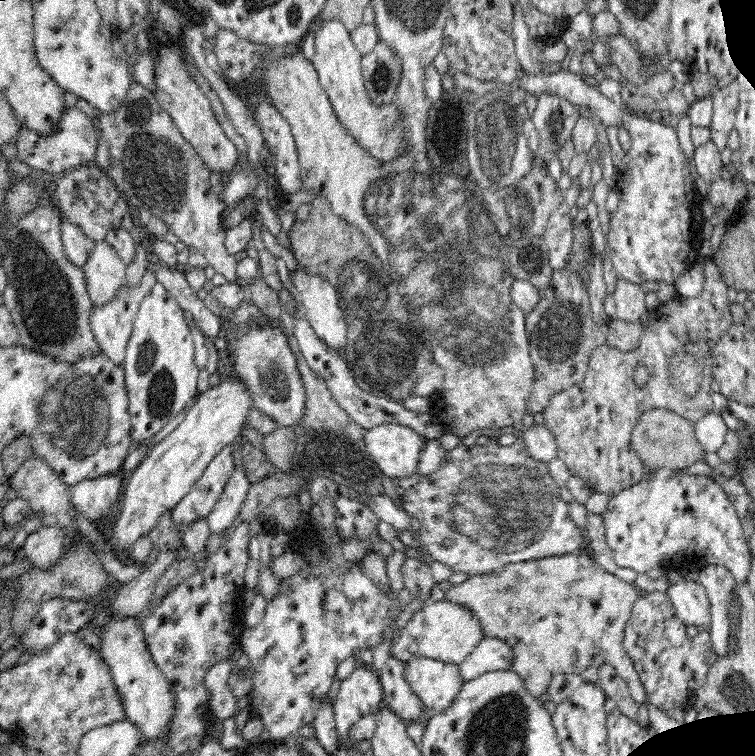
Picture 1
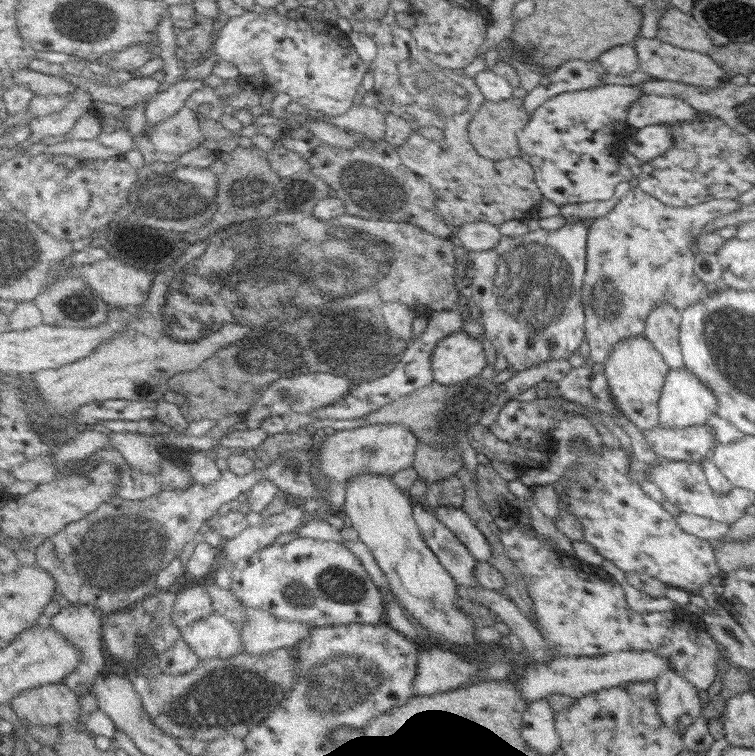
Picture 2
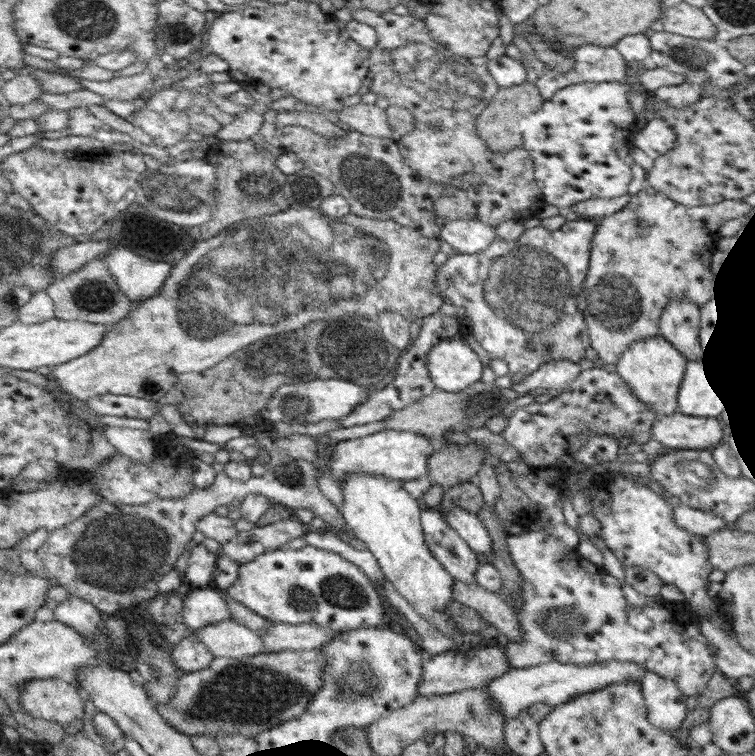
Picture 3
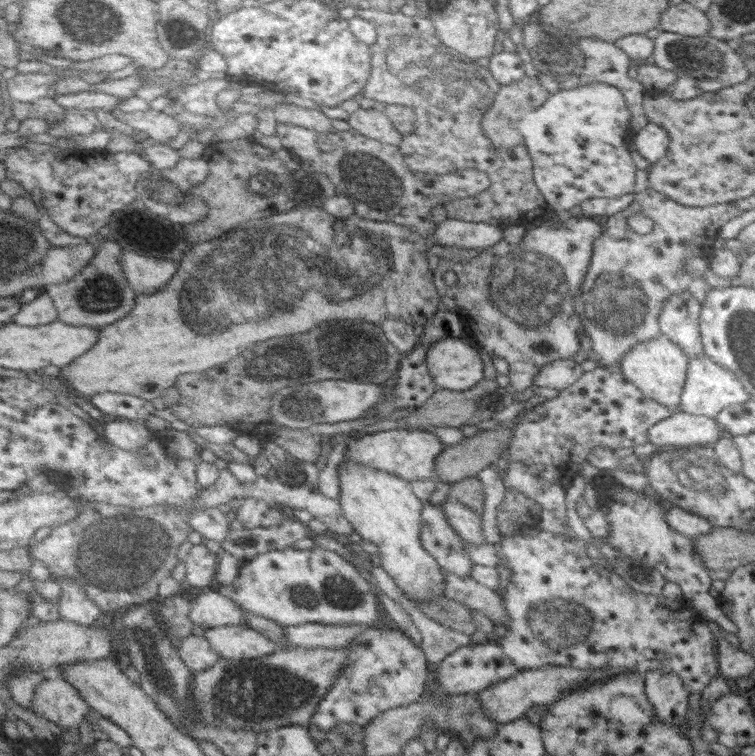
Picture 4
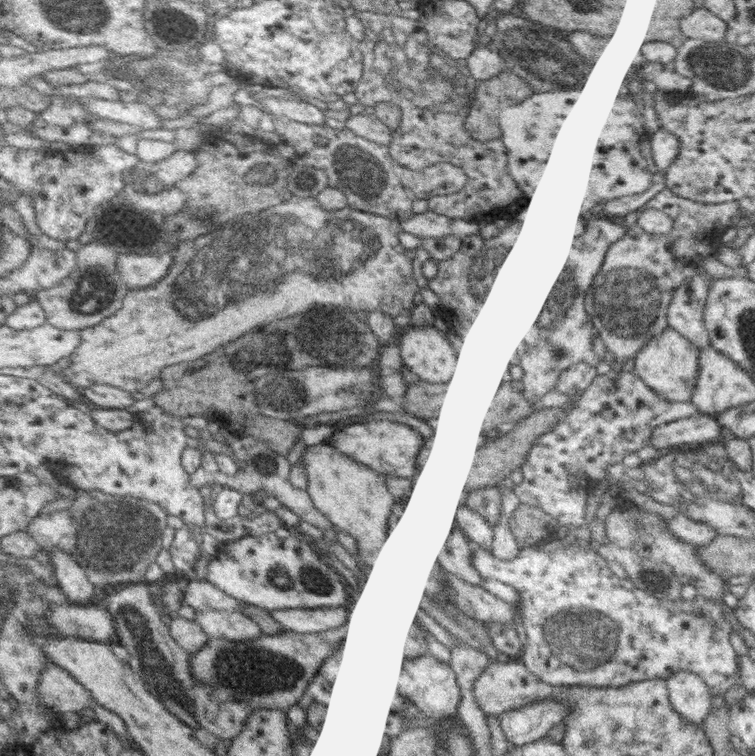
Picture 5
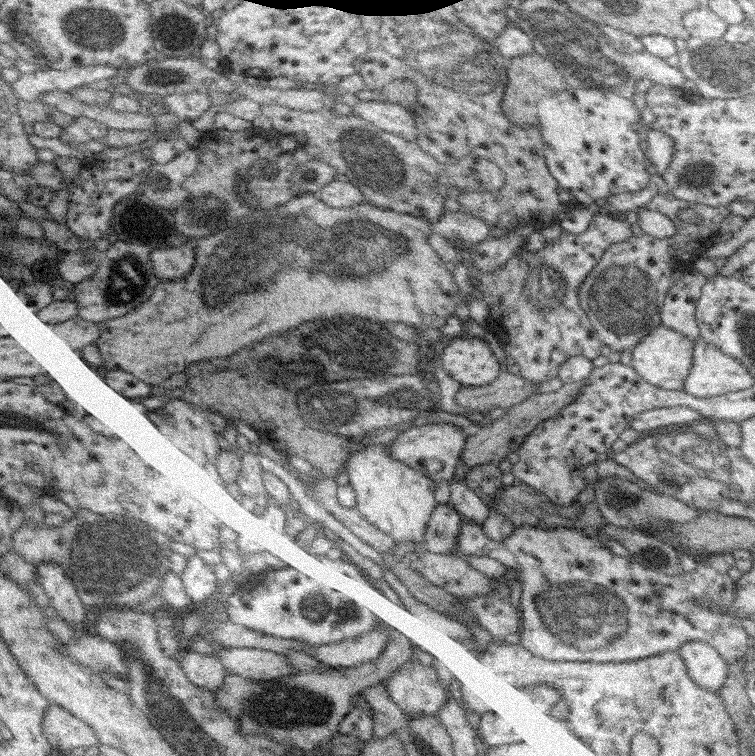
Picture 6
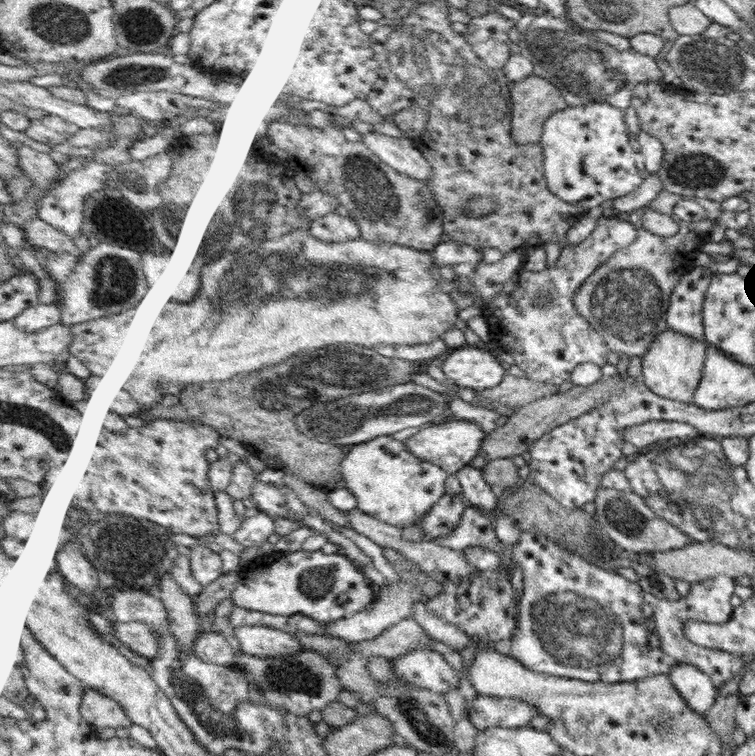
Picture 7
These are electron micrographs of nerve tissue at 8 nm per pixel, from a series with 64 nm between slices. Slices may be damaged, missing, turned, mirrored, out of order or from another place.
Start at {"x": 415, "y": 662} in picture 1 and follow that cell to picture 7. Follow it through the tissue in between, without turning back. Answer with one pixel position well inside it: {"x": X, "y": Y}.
{"x": 721, "y": 386}

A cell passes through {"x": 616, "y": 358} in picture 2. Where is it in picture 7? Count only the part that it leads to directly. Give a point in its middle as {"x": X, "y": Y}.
{"x": 674, "y": 368}

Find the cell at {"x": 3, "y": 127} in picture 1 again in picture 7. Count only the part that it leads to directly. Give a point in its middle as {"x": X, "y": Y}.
{"x": 100, "y": 711}

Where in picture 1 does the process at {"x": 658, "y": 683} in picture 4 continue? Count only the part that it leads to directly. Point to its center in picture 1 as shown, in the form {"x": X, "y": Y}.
{"x": 112, "y": 744}

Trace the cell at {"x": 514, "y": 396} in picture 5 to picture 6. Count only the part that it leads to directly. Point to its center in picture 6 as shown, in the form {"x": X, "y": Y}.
{"x": 509, "y": 390}

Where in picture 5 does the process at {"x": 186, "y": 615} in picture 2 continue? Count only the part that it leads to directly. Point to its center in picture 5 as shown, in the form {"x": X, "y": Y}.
{"x": 201, "y": 595}

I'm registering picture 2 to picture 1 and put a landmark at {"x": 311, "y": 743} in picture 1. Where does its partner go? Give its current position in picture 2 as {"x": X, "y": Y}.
{"x": 728, "y": 544}

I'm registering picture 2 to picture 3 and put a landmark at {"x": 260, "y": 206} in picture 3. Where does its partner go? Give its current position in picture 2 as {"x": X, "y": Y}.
{"x": 252, "y": 210}

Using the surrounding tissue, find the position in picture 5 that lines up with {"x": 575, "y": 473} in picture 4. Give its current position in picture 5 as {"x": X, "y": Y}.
{"x": 585, "y": 481}

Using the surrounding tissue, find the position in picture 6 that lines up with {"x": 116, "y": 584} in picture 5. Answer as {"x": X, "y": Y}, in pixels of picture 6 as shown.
{"x": 114, "y": 613}

